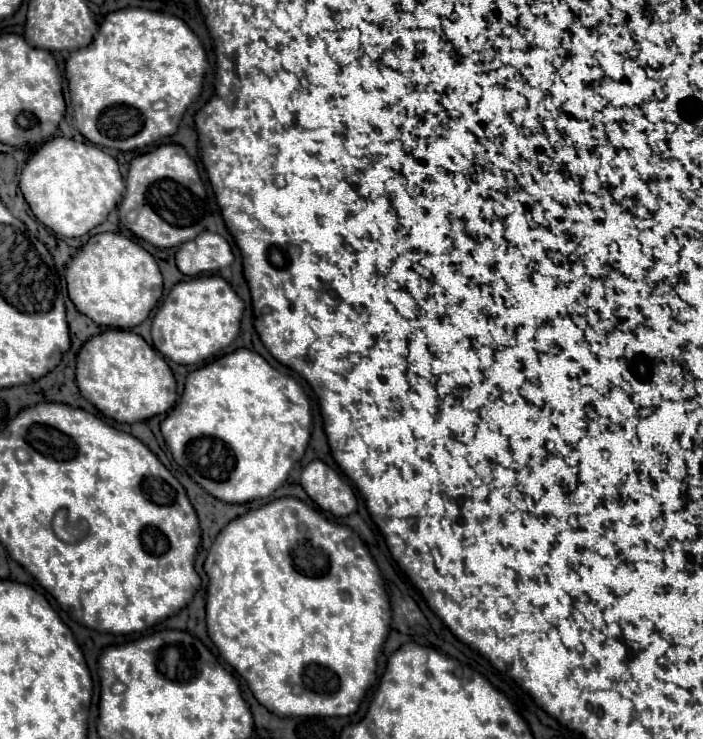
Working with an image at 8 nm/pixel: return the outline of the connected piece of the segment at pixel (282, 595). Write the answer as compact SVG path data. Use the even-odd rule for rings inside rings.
M292 497L276 499L272 503L262 505L256 511L250 511L230 521L212 543L208 557L204 561L204 571L208 575L208 591L206 591L208 637L218 647L220 655L236 669L236 673L248 681L248 687L260 705L264 705L270 713L278 713L280 717L344 717L358 711L360 701L366 695L368 687L378 679L376 657L390 629L390 603L388 603L386 589L382 585L380 571L370 551L366 549L364 541L356 533L352 533L352 529L346 529L328 521L314 507L306 505L300 499L292 499Z

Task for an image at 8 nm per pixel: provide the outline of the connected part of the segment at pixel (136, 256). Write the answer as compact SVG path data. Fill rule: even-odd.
M100 233L78 251L66 269L68 295L74 307L100 327L132 329L140 325L162 295L162 275L154 257L120 233Z

